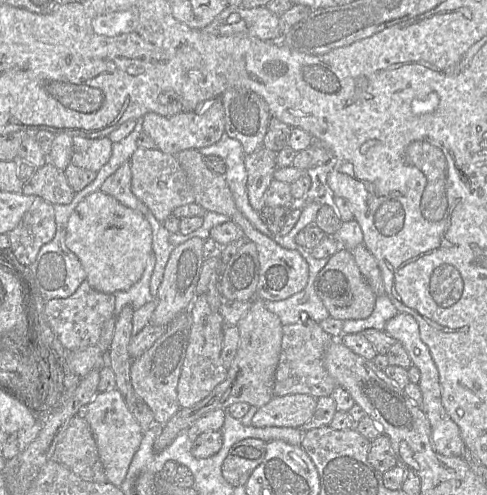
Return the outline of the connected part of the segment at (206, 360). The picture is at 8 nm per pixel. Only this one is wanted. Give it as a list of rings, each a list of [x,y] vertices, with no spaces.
[[[196,294],[189,312],[192,325],[188,347],[177,385],[177,397],[181,408],[190,408],[208,396],[227,375],[221,360],[224,320],[220,313],[213,313],[206,294]]]

